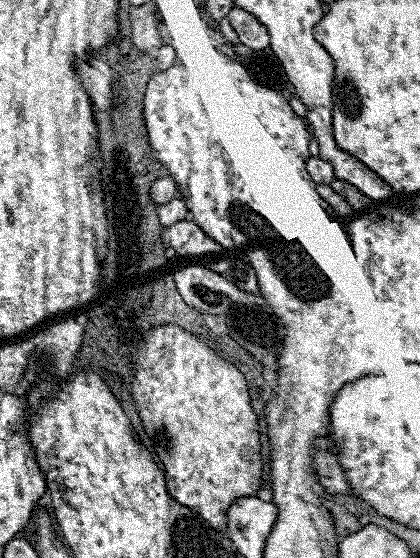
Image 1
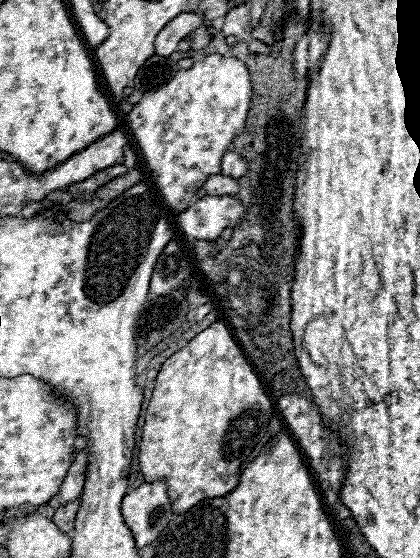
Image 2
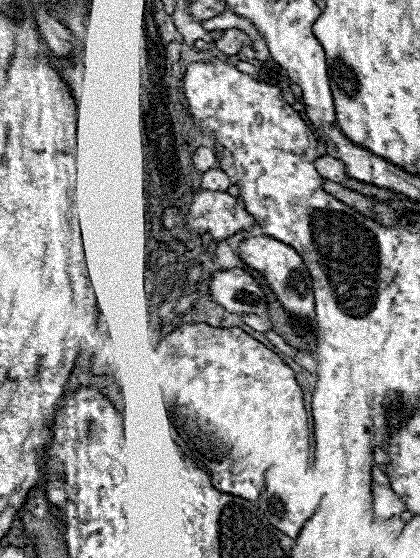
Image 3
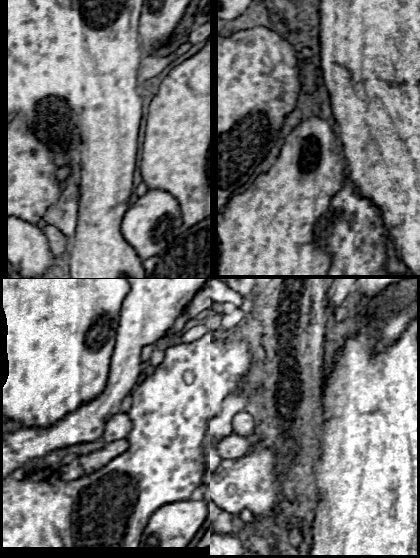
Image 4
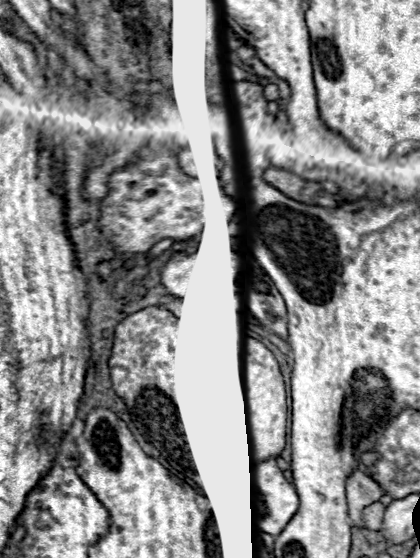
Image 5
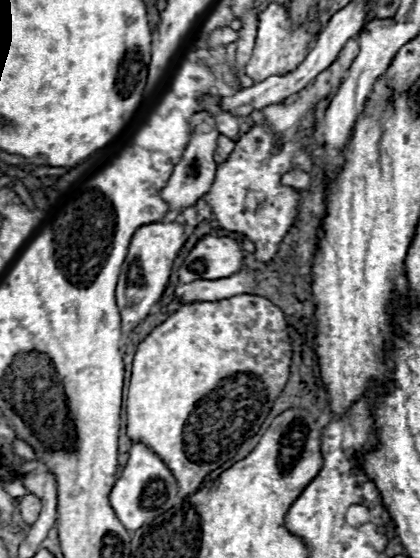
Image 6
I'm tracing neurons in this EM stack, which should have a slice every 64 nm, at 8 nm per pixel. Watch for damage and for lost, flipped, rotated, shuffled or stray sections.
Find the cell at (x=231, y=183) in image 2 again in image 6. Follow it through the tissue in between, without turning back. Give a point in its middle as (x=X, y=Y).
(x=226, y=147)

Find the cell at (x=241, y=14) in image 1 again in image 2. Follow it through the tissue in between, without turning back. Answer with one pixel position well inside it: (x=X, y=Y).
(x=166, y=43)

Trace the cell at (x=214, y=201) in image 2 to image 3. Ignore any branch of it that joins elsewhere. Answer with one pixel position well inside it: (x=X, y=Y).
(x=218, y=213)

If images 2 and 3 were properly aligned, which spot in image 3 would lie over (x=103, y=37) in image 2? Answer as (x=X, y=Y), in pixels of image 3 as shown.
(x=318, y=36)

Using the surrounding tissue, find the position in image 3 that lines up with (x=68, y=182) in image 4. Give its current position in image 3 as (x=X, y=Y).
(x=383, y=469)

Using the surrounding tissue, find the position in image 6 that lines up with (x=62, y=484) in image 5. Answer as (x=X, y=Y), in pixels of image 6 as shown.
(x=338, y=478)

